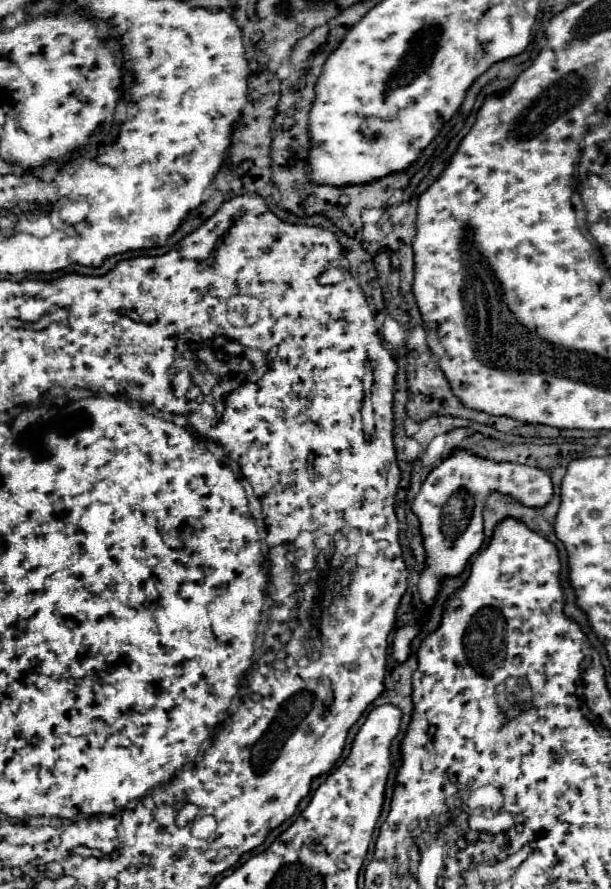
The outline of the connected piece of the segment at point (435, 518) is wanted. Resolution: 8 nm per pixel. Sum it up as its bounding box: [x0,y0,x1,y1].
[413,449,553,611]

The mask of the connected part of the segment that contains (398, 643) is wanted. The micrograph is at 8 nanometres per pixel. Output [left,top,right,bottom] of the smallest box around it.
[393,623,421,663]

